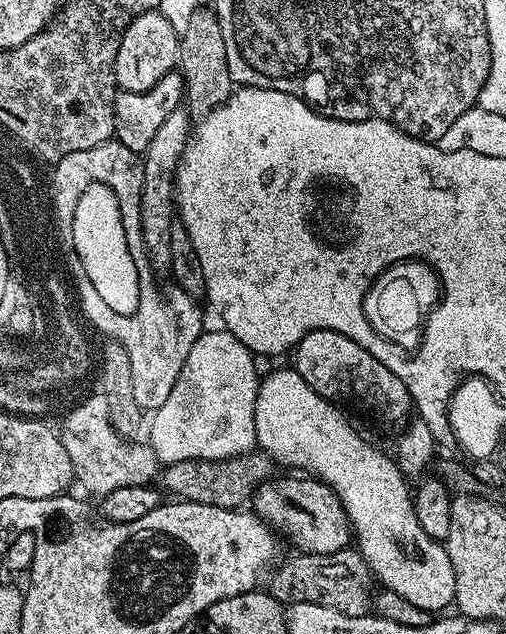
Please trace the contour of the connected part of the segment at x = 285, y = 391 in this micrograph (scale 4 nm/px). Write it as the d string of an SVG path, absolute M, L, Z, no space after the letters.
M296 369L265 375L256 396L261 453L269 454L275 463L299 466L299 471L330 485L348 512L358 553L385 589L404 596L416 608L437 612L449 607L456 592L452 560L448 560L445 545L420 528L406 475L391 455L377 450L337 409L341 410L331 399L317 394Z

